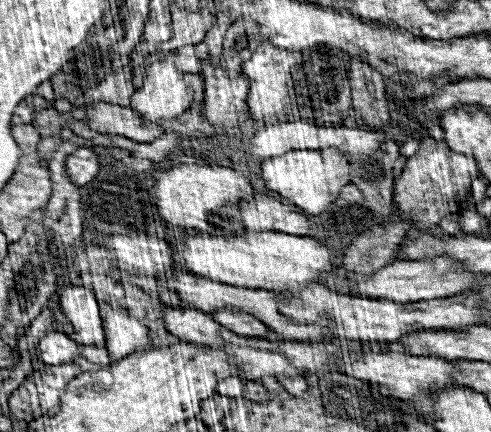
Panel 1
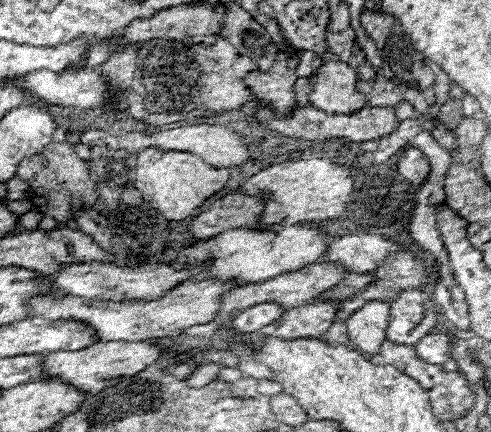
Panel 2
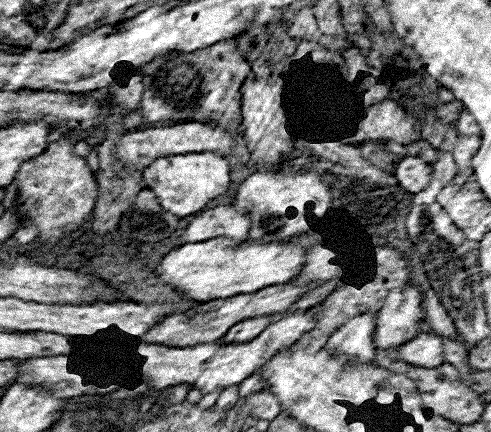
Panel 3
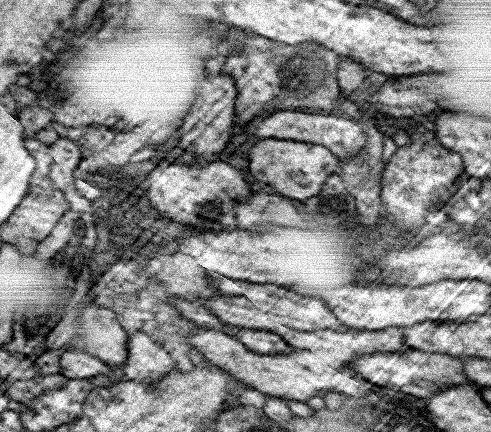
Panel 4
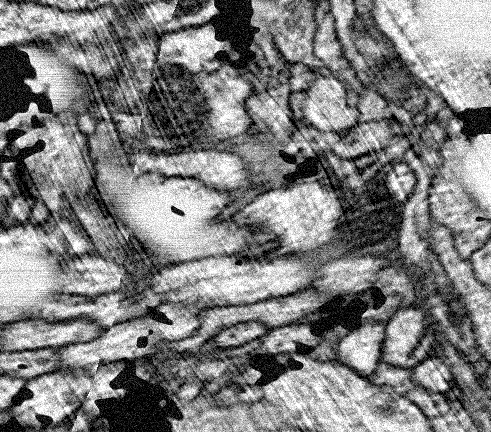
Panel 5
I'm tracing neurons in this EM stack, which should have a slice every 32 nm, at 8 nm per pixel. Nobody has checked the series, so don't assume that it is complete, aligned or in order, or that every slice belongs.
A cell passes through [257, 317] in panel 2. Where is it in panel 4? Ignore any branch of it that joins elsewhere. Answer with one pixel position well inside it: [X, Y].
[259, 341]

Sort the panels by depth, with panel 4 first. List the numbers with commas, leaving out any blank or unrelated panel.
4, 3, 1, 5, 2

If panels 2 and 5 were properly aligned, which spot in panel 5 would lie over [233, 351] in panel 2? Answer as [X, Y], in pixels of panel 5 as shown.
[219, 362]

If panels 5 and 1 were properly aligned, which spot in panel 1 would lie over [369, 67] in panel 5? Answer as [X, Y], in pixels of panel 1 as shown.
[115, 51]

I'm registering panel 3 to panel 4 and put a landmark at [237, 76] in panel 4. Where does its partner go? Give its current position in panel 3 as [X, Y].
[240, 83]

